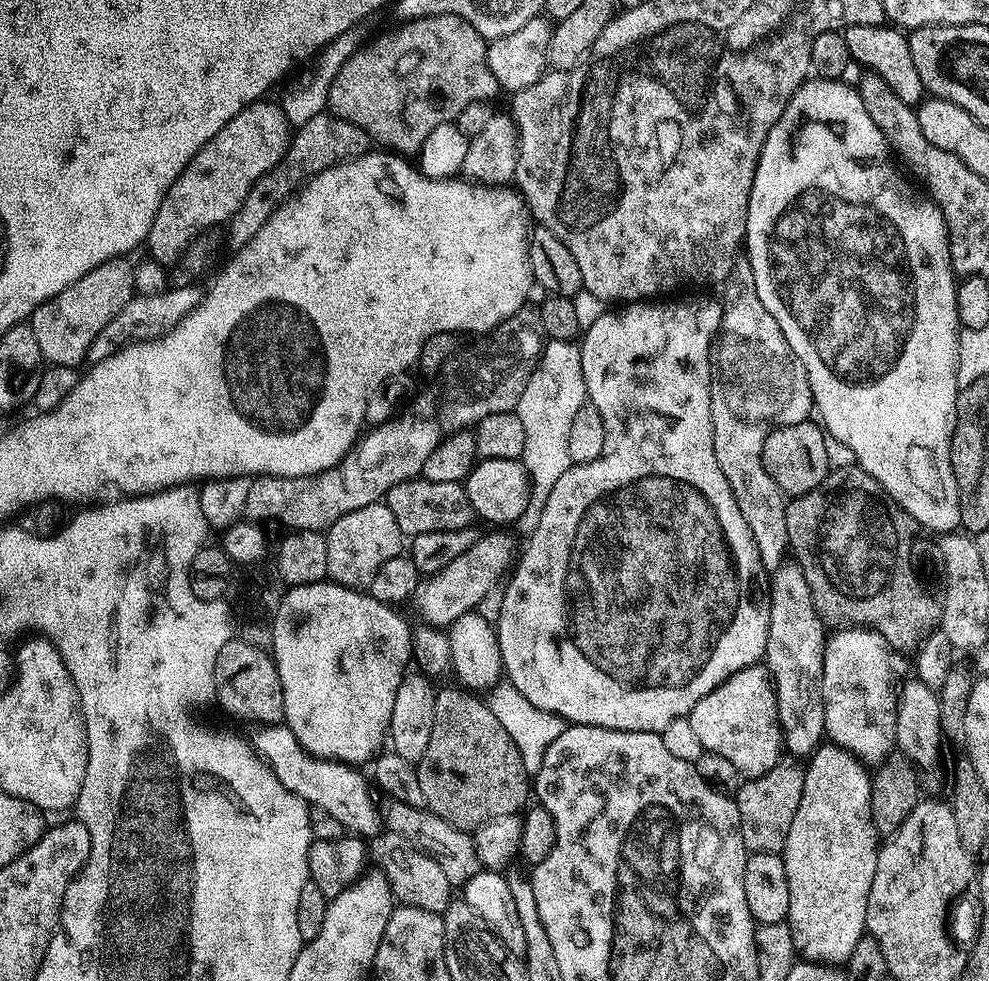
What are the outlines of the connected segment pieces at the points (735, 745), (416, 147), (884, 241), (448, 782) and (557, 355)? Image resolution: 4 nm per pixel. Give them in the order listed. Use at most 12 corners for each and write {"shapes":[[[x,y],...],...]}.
{"shapes":[[[738,670],[686,719],[753,780],[782,760],[776,689]],[[423,16],[363,47],[327,111],[419,153],[501,95],[488,44]],[[859,91],[768,131],[746,260],[825,433],[961,527],[939,204]],[[479,695],[431,701],[424,807],[475,830],[529,803],[518,746]],[[548,340],[514,409],[530,504],[573,465],[587,395],[579,343]]]}

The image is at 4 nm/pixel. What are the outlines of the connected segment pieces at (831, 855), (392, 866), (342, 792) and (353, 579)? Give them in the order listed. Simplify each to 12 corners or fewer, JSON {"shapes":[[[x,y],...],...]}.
{"shapes":[[[807,761],[782,853],[797,957],[866,935],[878,833],[864,761]],[[402,834],[371,841],[401,905],[443,913],[454,885]],[[286,726],[255,755],[290,794],[357,837],[382,816],[360,770],[312,755]],[[384,502],[350,510],[326,535],[328,574],[367,589],[401,555],[405,534]]]}

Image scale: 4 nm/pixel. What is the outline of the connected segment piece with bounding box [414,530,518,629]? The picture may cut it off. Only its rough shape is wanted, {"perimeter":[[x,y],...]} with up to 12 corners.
{"perimeter":[[511,531],[481,534],[417,588],[414,604],[447,629],[509,575]]}

